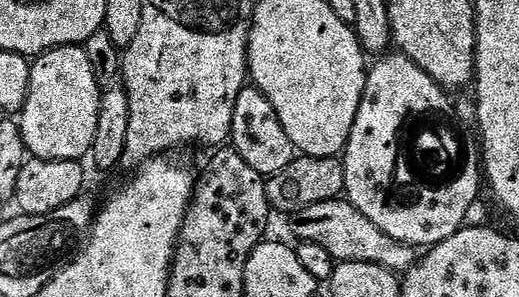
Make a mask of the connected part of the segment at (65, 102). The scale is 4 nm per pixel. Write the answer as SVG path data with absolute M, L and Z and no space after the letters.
M63 45L60 49L50 49L32 61L30 71L30 91L24 110L18 114L20 134L24 148L38 161L80 161L92 152L94 135L98 132L100 114L100 85L94 79L90 59L79 45Z

